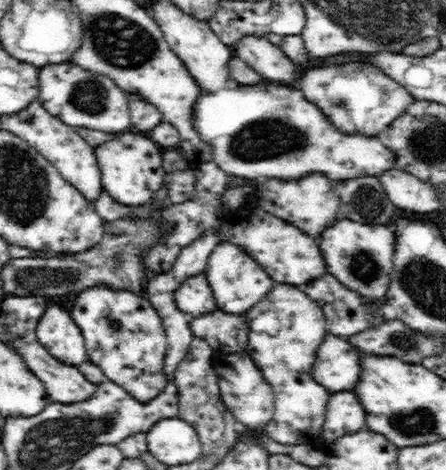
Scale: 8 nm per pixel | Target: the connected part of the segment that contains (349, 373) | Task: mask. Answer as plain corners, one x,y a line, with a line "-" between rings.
328,334
319,350
315,364
312,364
313,378
319,384
324,385
332,394
353,390
360,380
360,374
362,374
362,364
360,364
362,352
356,346
352,346
350,342
340,340
338,336
332,336
332,334

